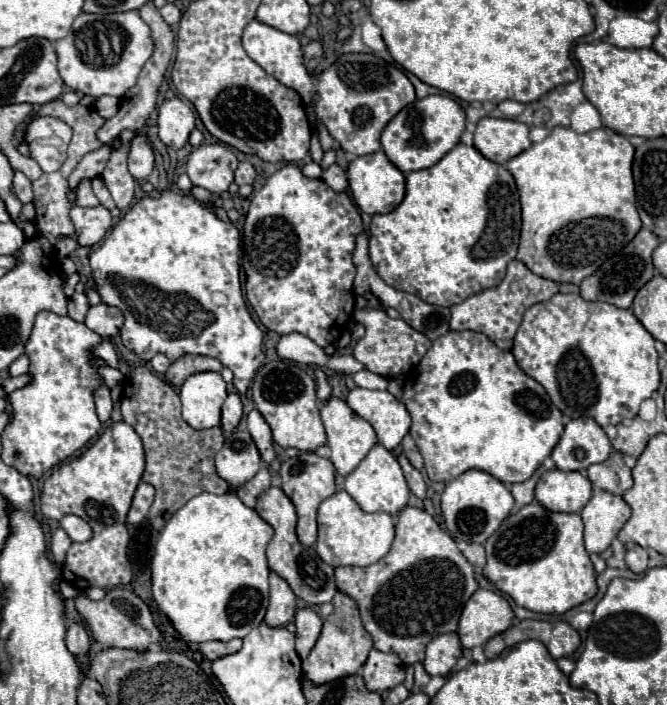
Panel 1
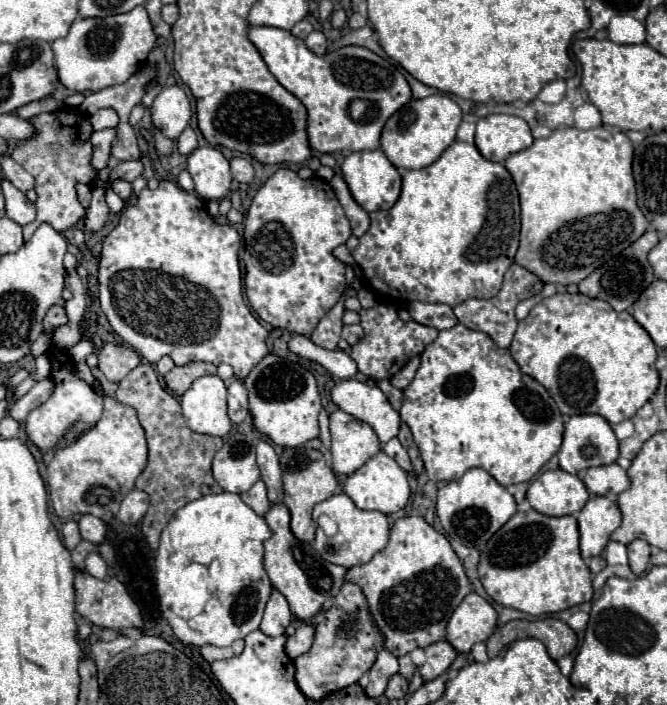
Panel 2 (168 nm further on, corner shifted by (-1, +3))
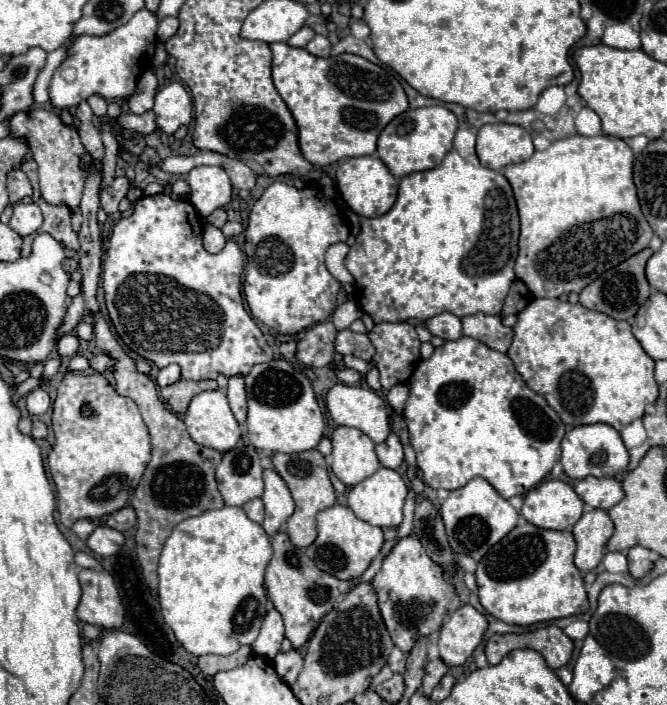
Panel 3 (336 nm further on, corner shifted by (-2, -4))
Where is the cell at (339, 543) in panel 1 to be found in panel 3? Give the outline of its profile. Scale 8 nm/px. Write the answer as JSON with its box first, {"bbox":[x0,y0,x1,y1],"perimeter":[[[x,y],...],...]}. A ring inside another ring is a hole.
{"bbox":[306,504,384,580],"perimeter":[[[334,504],[326,510],[322,510],[316,516],[318,522],[318,538],[314,544],[306,548],[306,556],[330,576],[336,576],[340,580],[354,580],[362,576],[362,572],[368,568],[368,564],[376,558],[384,544],[382,530],[378,526],[372,526],[360,518],[354,516],[354,512],[348,506]]]}

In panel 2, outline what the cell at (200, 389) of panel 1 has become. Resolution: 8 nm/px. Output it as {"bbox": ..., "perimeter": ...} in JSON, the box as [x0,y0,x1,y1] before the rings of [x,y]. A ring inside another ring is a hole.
{"bbox":[181,375,231,435],"perimeter":[[[203,375],[181,395],[187,425],[205,435],[227,435],[231,419],[227,415],[227,387],[219,375]]]}

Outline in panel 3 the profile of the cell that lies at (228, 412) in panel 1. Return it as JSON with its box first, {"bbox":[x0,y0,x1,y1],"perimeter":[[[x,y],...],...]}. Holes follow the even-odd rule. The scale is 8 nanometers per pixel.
{"bbox":[228,376,246,424],"perimeter":[[[232,376],[228,380],[228,402],[230,408],[240,424],[246,420],[246,390],[244,390],[244,378],[242,376]]]}

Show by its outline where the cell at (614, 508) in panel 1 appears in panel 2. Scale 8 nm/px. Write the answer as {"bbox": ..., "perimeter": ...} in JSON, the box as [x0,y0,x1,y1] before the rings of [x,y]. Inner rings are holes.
{"bbox":[577,495,621,559],"perimeter":[[[593,495],[577,513],[577,523],[581,535],[581,555],[585,559],[595,557],[607,547],[611,533],[621,525],[621,511],[615,501],[603,495]]]}

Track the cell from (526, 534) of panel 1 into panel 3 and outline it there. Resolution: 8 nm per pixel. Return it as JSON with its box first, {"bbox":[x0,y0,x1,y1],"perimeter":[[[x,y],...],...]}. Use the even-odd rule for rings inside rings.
{"bbox":[476,522,588,626],"perimeter":[[[528,522],[516,526],[478,562],[476,584],[488,614],[518,626],[558,620],[588,610],[586,586],[574,564],[576,542],[568,530],[542,530]]]}

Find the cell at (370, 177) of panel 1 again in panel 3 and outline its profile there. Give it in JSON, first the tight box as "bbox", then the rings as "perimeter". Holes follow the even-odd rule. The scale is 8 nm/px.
{"bbox":[336,156,398,218],"perimeter":[[[374,156],[348,158],[346,162],[342,162],[336,170],[336,184],[348,208],[362,218],[386,214],[394,206],[398,196],[398,178],[392,176],[384,166],[384,162]]]}

